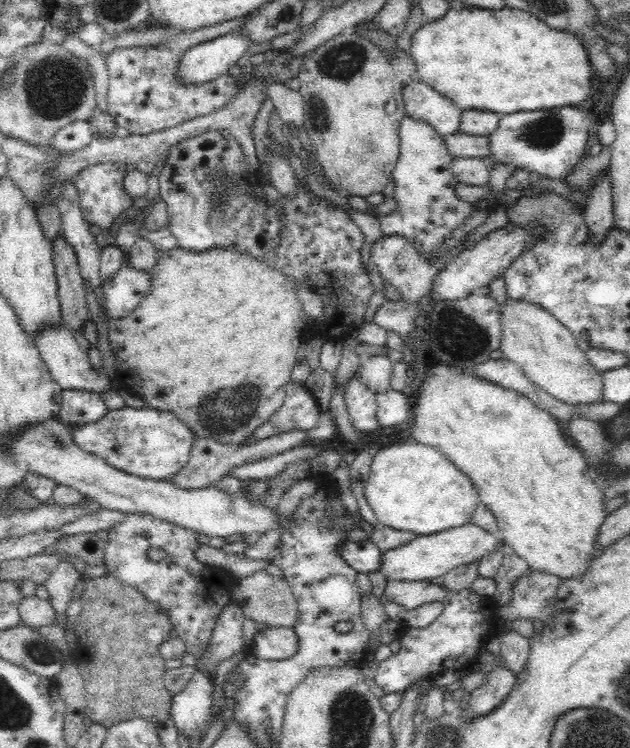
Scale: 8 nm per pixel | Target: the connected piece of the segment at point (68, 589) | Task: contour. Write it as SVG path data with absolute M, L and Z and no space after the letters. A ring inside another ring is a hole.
M67 559L60 560L60 564L52 570L44 582L49 594L49 603L56 611L56 620L65 616L66 610L71 604L74 586L82 575L74 568L74 565Z

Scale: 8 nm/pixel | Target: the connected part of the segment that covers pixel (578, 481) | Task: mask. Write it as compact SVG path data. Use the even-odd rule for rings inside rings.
M442 362L442 364L434 364L434 366L428 368L428 376L424 378L424 382L422 382L422 386L418 390L418 396L416 396L414 426L411 429L412 438L416 442L433 446L436 450L440 450L448 460L452 461L463 474L466 474L471 479L481 503L494 514L503 533L504 543L512 548L513 553L523 558L530 569L553 574L562 581L580 578L586 572L588 562L599 554L597 548L595 548L597 546L598 530L609 514L605 510L603 493L594 481L594 476L590 476L588 464L584 462L581 449L578 446L571 446L566 443L564 436L560 433L560 424L555 416L552 416L547 410L542 410L539 406L536 406L523 394L515 390L508 391L503 386L492 384L487 380L480 380L470 369L455 368L455 366Z

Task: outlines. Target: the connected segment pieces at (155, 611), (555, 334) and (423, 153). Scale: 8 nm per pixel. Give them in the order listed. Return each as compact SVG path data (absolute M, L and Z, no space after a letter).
M112 574L93 577L85 582L81 603L82 610L73 631L77 636L80 658L78 666L85 686L85 716L93 723L106 727L136 716L143 716L158 725L163 724L169 718L169 706L173 697L163 681L167 669L159 653L159 646L169 638L168 633L173 629L169 614L162 611L155 602L146 600L138 589Z
M523 300L507 301L500 306L500 323L502 323L502 340L500 350L508 360L515 362L530 382L539 386L544 392L566 404L592 404L602 400L603 380L601 372L587 359L585 352L576 345L577 339L550 312Z
M408 115L401 118L398 128L399 157L392 171L394 179L394 198L396 211L379 216L382 236L400 235L408 239L414 248L421 254L432 252L438 244L444 242L450 232L464 224L477 203L468 203L454 193L458 184L458 177L452 175L453 156L446 145L444 138L426 122L421 122Z

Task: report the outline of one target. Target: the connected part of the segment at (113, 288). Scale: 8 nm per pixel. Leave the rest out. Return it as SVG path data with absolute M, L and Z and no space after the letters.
M124 252L120 270L103 282L105 308L110 318L128 316L142 302L152 284L152 276L146 270L136 270L128 263Z

